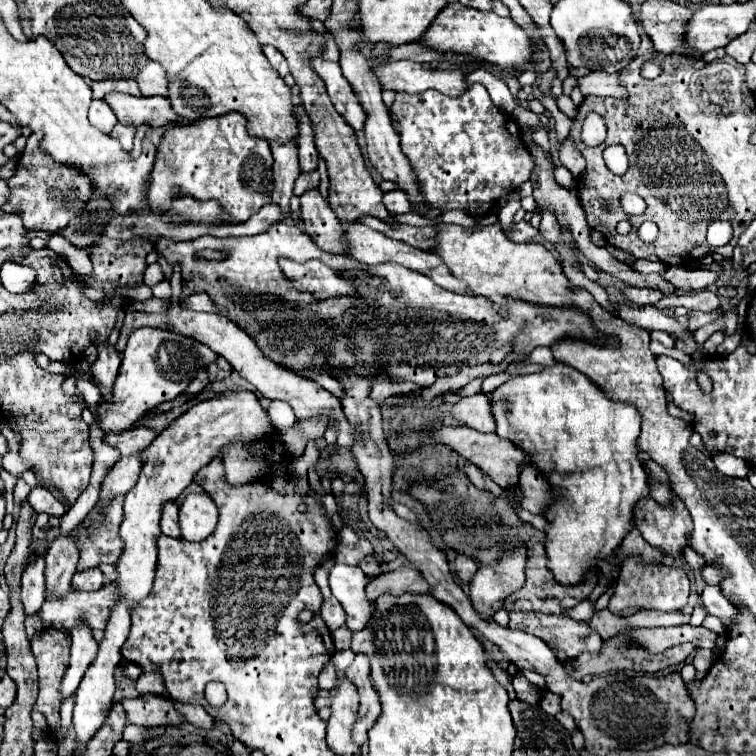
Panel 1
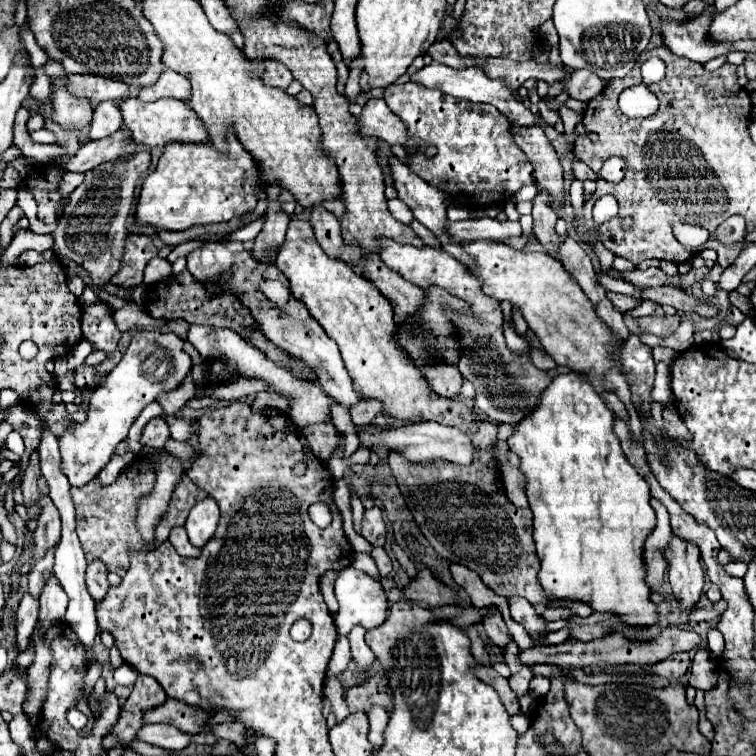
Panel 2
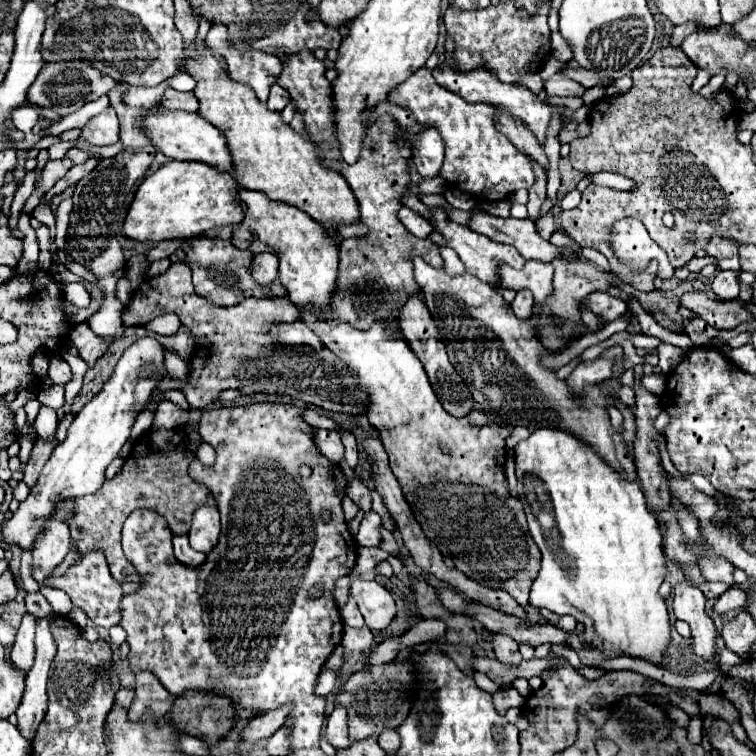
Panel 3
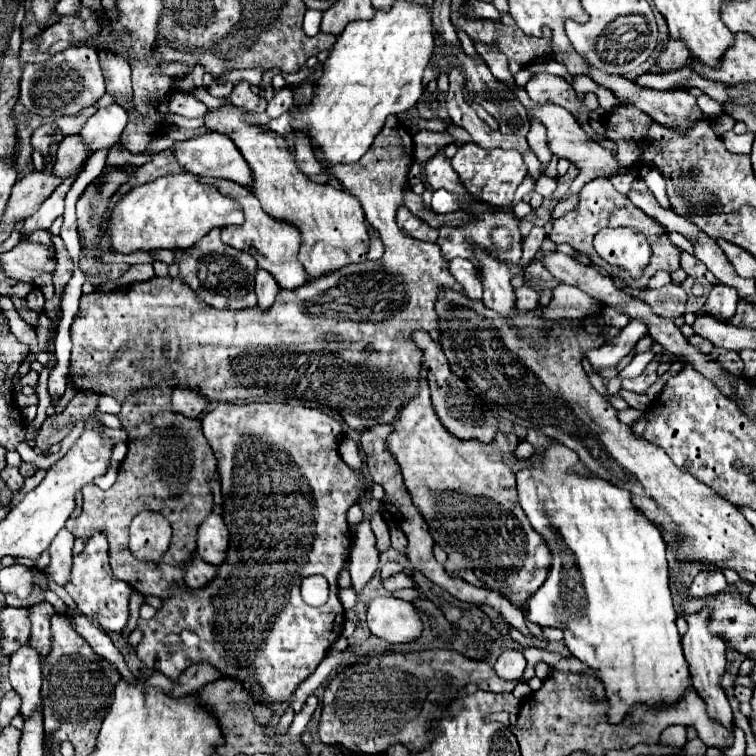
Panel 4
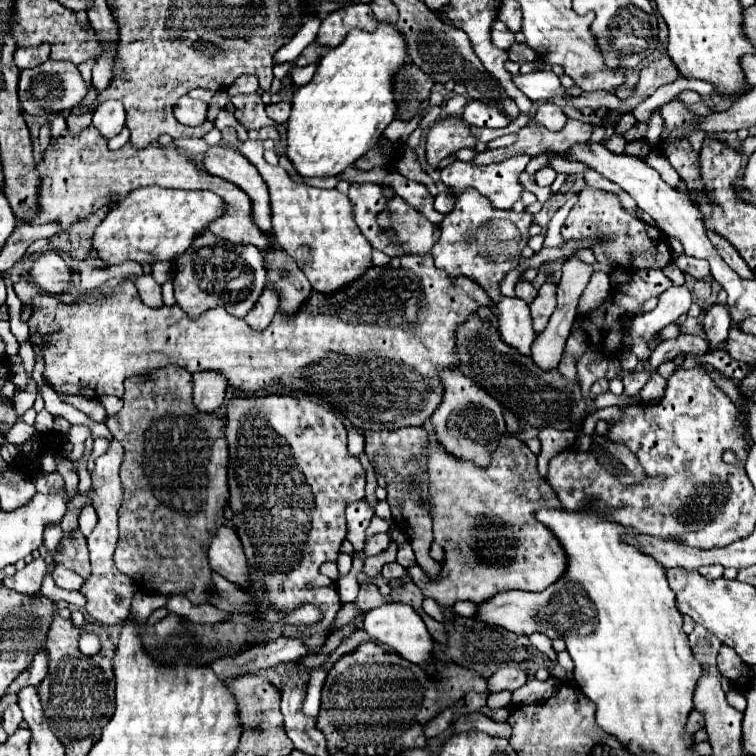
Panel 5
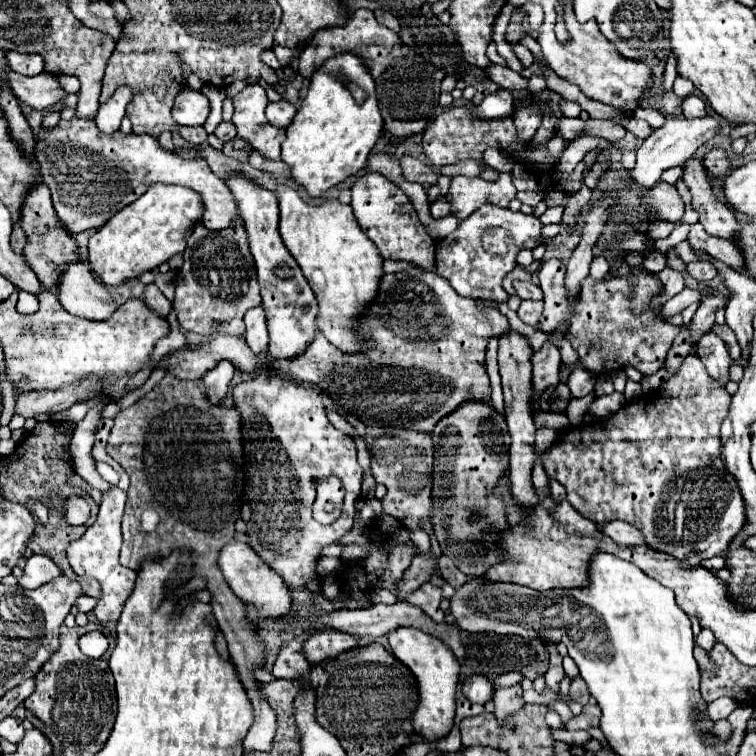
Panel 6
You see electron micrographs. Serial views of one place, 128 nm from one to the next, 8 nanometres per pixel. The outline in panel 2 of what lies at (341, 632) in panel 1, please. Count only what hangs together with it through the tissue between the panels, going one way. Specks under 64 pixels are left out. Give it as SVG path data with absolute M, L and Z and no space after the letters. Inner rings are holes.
M354 628L350 634L348 634L348 640L350 640L350 648L352 648L352 660L356 662L356 674L366 674L368 668L374 664L376 656L374 652L366 646L364 642L364 628ZM372 704L370 710L368 710L368 720L370 720L370 732L368 732L368 740L374 748L380 748L382 744L382 732L388 724L388 712L378 706L378 704Z

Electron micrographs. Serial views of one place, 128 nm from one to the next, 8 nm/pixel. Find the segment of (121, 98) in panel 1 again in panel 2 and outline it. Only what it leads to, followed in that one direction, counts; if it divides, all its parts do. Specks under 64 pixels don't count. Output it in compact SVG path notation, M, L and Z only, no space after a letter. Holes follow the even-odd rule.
M128 98L118 102L124 126L132 132L136 142L144 142L146 146L164 146L172 140L184 140L184 142L204 142L208 140L208 134L204 132L204 126L200 120L196 120L196 114L188 110L188 106L176 98L160 98L156 102L142 102L138 98Z

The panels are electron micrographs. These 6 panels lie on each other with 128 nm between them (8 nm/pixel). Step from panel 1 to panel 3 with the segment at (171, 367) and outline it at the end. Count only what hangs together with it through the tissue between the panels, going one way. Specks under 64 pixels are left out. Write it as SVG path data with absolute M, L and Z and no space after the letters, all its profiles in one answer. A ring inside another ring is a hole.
M150 336L136 340L118 360L116 370L104 384L104 388L76 414L64 442L56 444L50 460L46 462L38 484L32 488L30 496L20 502L20 508L12 514L6 526L2 526L6 544L18 544L24 550L32 550L32 544L40 534L44 522L54 512L52 504L56 500L92 494L102 486L106 466L118 456L124 442L130 438L140 408L146 406L148 398L158 388L158 382L164 376L164 346Z

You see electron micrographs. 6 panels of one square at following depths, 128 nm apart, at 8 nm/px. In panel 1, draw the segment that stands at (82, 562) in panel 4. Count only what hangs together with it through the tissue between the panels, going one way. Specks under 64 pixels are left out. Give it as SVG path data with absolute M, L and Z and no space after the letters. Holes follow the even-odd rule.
M100 568L76 572L72 578L72 588L74 590L100 590L104 586L104 578Z

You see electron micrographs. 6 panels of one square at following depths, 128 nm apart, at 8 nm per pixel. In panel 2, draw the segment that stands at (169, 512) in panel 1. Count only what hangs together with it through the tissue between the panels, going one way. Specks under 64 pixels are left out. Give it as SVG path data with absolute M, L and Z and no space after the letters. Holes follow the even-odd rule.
M174 526L174 528L170 530L170 538L168 538L168 540L172 542L172 546L174 546L174 548L178 550L178 554L182 554L182 556L198 556L198 554L200 554L200 550L190 544L190 540L188 540L188 536L186 536L186 530L184 530L182 526Z

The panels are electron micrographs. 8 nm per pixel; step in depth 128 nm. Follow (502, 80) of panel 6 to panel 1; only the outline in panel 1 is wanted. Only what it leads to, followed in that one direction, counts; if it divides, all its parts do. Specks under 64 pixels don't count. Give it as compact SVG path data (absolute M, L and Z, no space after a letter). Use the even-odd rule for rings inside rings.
M604 70L590 72L588 76L578 78L578 86L584 96L594 94L594 96L614 96L614 98L628 98L626 86L620 82L620 74L610 74Z

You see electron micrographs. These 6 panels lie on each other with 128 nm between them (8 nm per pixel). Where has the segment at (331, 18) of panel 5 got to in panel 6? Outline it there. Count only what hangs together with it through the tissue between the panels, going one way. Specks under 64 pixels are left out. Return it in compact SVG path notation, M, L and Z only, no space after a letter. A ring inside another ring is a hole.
M366 8L352 12L344 26L330 26L314 32L312 40L306 44L302 56L298 58L302 78L310 78L314 70L324 64L324 60L340 52L360 52L366 58L366 64L376 80L378 100L384 106L382 116L392 140L402 140L426 128L426 122L436 114L438 108L440 82L444 78L444 72L432 68L428 62L424 62L422 56L416 56L416 52L412 52L410 48L404 48L398 34L378 24L372 10ZM370 46L374 46L374 52L366 52L366 48Z

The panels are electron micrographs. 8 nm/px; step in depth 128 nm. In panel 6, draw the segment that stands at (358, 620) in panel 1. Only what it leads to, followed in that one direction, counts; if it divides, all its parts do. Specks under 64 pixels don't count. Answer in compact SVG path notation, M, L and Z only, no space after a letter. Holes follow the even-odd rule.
M400 626L400 628L390 630L386 636L392 646L394 656L400 662L408 664L408 668L414 672L420 684L420 708L416 708L416 716L414 716L416 732L422 734L428 742L446 736L450 728L454 726L454 714L456 714L454 694L456 694L456 682L458 682L458 672L460 672L458 660L454 658L450 648L444 646L442 640L418 628Z

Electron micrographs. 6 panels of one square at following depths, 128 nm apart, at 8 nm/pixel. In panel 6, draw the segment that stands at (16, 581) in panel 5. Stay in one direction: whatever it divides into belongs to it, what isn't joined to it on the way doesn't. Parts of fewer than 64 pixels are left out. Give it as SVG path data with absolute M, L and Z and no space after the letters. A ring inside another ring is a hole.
M34 554L26 560L24 574L22 578L18 578L18 588L24 588L24 590L40 588L50 580L54 580L58 574L60 574L60 568L50 558Z

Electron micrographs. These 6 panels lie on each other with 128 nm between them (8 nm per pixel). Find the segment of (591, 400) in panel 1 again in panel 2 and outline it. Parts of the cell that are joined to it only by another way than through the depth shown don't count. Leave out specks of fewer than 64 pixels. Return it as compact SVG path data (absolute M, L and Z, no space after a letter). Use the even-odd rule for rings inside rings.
M578 372L558 374L556 378L552 378L550 386L540 392L538 404L534 406L534 410L528 416L524 416L520 422L514 424L514 434L508 438L508 446L514 454L520 456L520 460L522 460L520 470L528 476L526 492L528 492L530 510L534 514L534 542L536 542L538 558L542 562L542 570L538 574L538 580L540 580L546 596L550 596L554 600L588 602L596 612L608 612L610 610L610 612L620 614L624 624L648 626L648 624L656 622L656 606L650 602L650 590L644 584L644 566L642 566L642 560L640 560L640 548L644 546L644 536L648 536L648 532L654 528L656 518L654 518L654 510L650 506L650 488L648 488L646 480L640 478L638 472L626 460L626 456L620 448L620 440L614 434L614 422L616 422L614 412L600 400L600 396L596 396L596 392L592 392L592 384L588 384L588 380L584 380L584 376L580 376Z

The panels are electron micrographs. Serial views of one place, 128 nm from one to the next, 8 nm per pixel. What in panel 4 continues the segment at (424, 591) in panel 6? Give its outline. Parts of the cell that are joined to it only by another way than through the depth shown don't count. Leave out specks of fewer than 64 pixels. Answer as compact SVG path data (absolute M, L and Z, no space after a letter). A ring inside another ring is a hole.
M424 378L418 380L416 396L398 410L398 416L394 418L392 426L394 430L388 436L388 452L396 458L404 476L404 486L410 492L412 504L420 510L426 524L430 526L434 542L448 554L448 574L464 578L474 586L500 590L514 606L524 610L528 598L546 580L550 568L550 552L544 540L530 526L526 514L518 504L516 472L524 468L524 464L528 464L518 462L514 456L518 436L498 432L496 438L488 444L480 440L460 440L452 436L436 416L436 410L430 400L430 388Z

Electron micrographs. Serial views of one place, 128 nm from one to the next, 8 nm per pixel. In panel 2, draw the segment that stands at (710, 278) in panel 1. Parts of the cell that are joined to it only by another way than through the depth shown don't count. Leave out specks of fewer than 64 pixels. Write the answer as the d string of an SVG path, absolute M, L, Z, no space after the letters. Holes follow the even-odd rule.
M660 268L624 272L622 276L626 278L626 282L632 282L632 284L636 284L636 286L662 286L662 284L670 284L670 286L678 286L678 288L682 286L682 274L668 276L668 274L664 274Z

